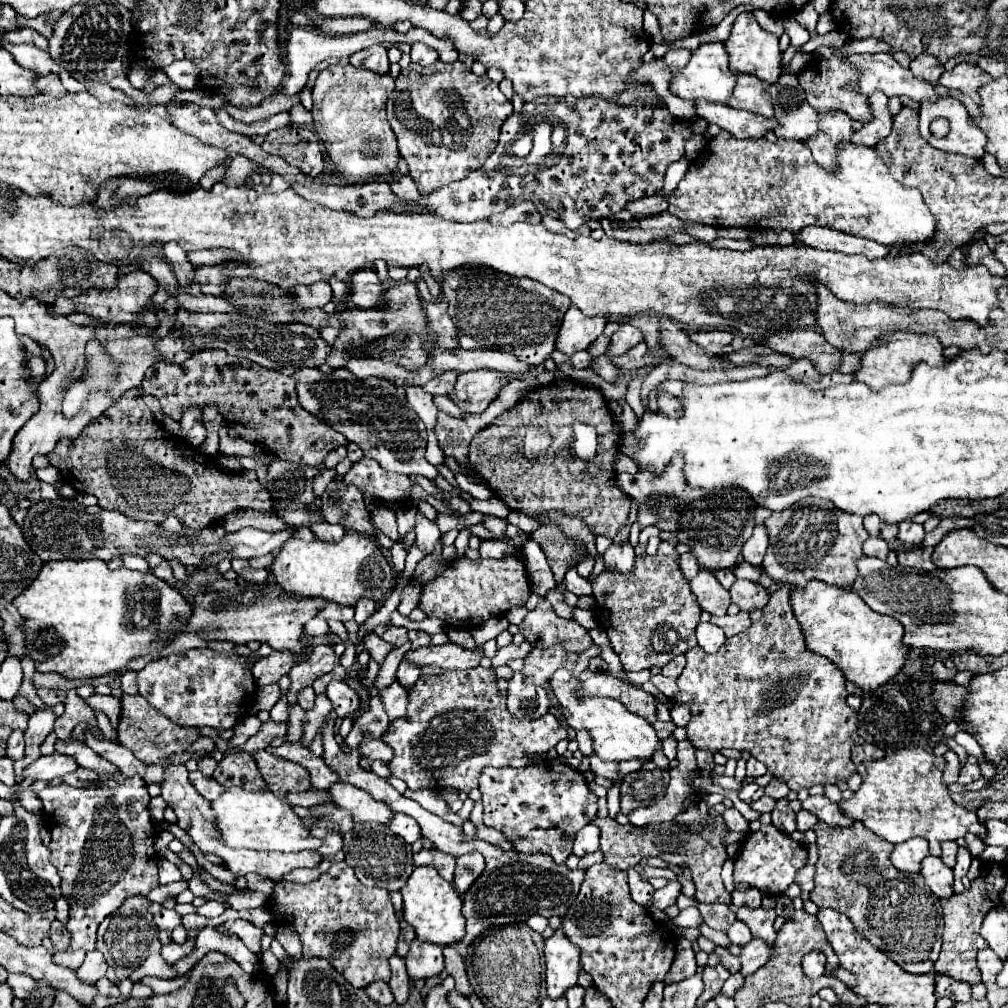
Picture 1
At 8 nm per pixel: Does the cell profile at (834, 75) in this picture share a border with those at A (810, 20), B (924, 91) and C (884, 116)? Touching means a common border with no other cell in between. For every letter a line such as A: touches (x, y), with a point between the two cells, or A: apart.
A: apart
B: touches (859, 74)
C: touches (870, 111)

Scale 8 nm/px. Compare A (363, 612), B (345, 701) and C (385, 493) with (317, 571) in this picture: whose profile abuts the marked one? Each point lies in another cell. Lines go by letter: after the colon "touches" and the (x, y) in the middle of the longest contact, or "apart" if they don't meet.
A: touches (368, 597)
B: apart
C: apart

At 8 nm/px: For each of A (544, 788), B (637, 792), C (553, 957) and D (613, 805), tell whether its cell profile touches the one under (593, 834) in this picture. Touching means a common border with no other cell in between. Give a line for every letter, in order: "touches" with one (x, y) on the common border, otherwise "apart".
A: touches (577, 832)
B: apart
C: apart
D: apart

